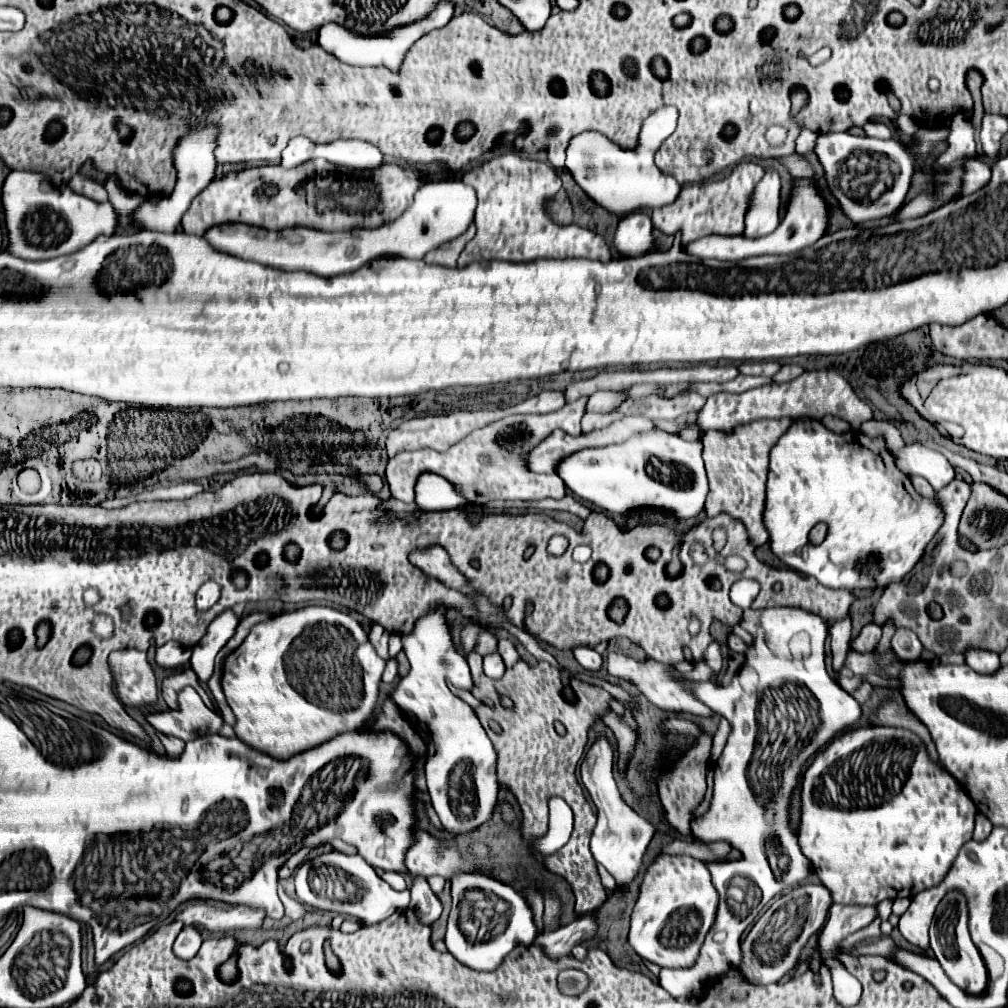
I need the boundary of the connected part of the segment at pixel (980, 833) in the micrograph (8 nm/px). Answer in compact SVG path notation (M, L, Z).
M978 813L978 817L976 817L976 827L974 827L974 837L972 837L972 839L984 841L984 839L990 835L990 831L992 831L992 823L990 823L982 813Z

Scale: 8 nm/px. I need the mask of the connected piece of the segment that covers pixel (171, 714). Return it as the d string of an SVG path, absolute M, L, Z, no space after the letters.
M186 687L180 695L180 709L178 711L164 711L164 713L152 713L148 715L148 721L152 727L164 735L178 737L182 741L190 741L208 733L218 733L222 727L222 717L208 709L200 695Z

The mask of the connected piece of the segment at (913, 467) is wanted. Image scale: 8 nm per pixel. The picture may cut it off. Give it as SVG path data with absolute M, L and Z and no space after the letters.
M920 443L900 449L896 453L896 461L906 475L920 475L928 479L936 491L954 479L954 467L948 463L948 459L934 449L922 447Z

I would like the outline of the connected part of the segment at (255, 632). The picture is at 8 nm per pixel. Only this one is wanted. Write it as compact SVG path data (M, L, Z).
M310 605L254 625L244 643L226 659L222 687L236 715L234 731L238 739L260 753L286 761L294 753L322 745L322 741L330 741L338 733L364 727L376 707L384 667L386 661L376 655L366 631L352 613Z

